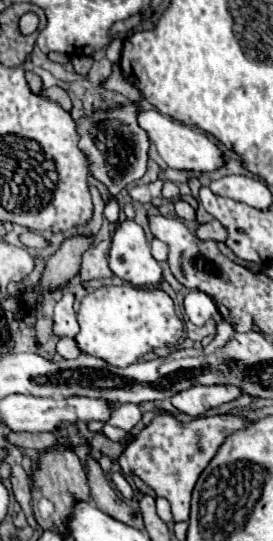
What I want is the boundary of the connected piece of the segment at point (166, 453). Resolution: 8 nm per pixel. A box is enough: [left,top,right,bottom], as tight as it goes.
[118,410,250,522]

